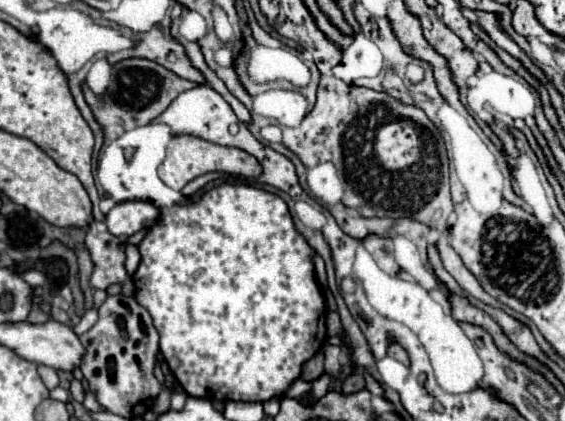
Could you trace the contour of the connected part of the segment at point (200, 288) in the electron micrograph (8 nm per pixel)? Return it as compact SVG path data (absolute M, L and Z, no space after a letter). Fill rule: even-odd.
M221 184L213 190L209 190L199 202L195 204L177 204L175 208L161 208L159 222L149 230L149 234L139 244L141 252L141 264L137 272L133 274L135 284L135 300L151 314L153 326L157 328L161 342L159 348L183 386L183 390L189 396L205 398L205 400L241 400L241 402L267 402L273 398L281 398L287 388L301 376L303 364L321 350L321 338L319 338L319 324L325 324L325 298L319 290L319 284L315 280L315 268L313 268L313 252L303 236L297 234L293 220L289 216L287 204L271 192L245 186L245 184Z

